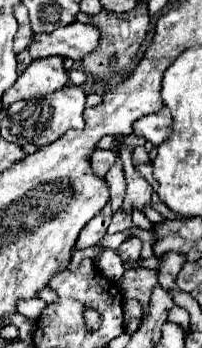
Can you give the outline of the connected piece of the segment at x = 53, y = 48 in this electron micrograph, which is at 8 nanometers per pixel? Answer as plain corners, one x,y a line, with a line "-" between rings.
71,23
51,33
37,35
29,45
29,53
33,59
43,59
49,55
83,59
83,55
91,53
97,43
99,31
93,25

